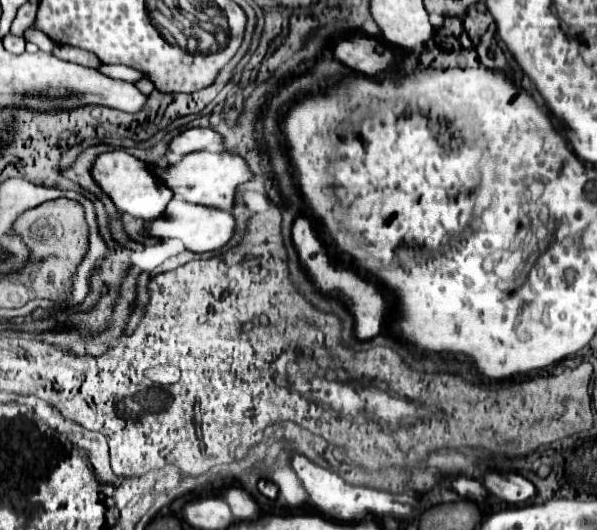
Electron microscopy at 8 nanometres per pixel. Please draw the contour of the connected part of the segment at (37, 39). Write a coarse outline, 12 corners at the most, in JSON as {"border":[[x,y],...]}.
{"border":[[35,23],[25,29],[25,39],[43,53],[53,51],[51,39]]}

